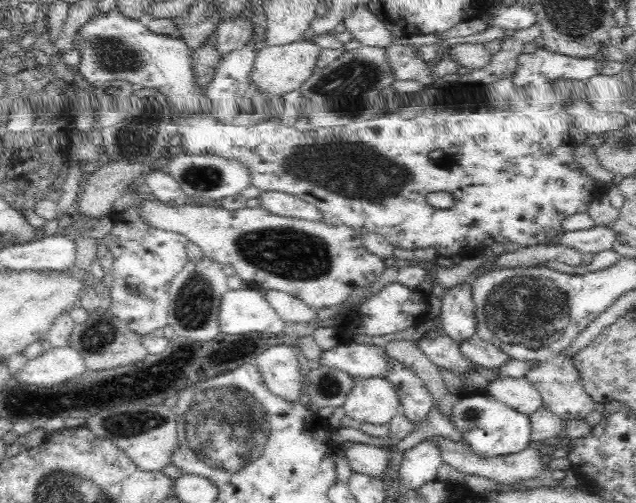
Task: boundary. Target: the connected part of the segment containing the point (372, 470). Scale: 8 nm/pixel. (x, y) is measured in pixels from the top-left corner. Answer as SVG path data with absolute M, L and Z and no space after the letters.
M348 441L343 449L345 459L353 472L364 473L379 480L385 477L392 458L391 453L384 447Z

